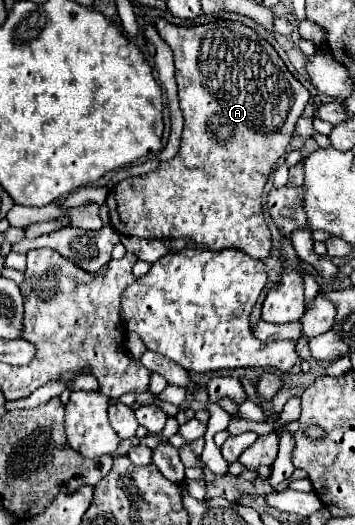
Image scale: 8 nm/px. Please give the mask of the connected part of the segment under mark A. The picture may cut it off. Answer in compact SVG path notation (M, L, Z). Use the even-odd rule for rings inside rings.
M158 18L156 22L158 34L166 40L166 44L172 48L174 54L174 66L176 66L176 84L178 84L178 98L180 98L180 110L184 114L184 130L182 130L182 144L178 154L168 160L162 162L154 172L148 172L144 176L132 176L122 180L120 184L114 186L114 190L108 194L108 208L110 208L110 222L112 226L124 234L124 236L138 236L138 238L182 238L188 236L194 240L194 244L198 246L206 246L208 250L226 250L226 248L236 248L246 252L252 258L264 260L270 254L270 230L266 226L264 220L264 212L262 212L262 192L264 192L264 184L268 182L268 174L272 172L272 166L276 164L278 158L282 158L286 154L288 142L292 138L294 132L294 124L296 120L302 116L304 106L310 100L308 90L290 74L290 70L286 68L286 64L282 62L282 58L278 56L278 52L264 40L260 38L252 28L244 26L242 22L234 22L234 20L214 20L208 24L198 24L198 26L176 26L170 22L164 22L162 18Z

